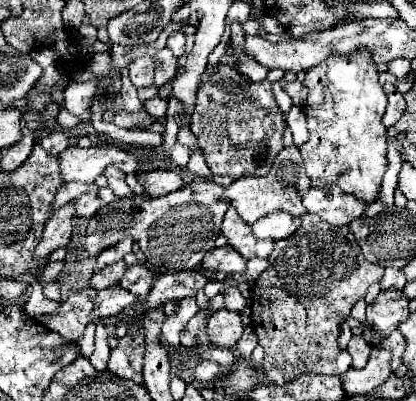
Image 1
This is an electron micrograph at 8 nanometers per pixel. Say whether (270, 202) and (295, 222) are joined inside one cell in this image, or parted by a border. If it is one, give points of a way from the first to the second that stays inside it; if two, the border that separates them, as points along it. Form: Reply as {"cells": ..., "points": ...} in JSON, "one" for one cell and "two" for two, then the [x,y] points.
{"cells":"two","points":[[251,226],[261,217],[272,215],[279,211],[300,217]]}

